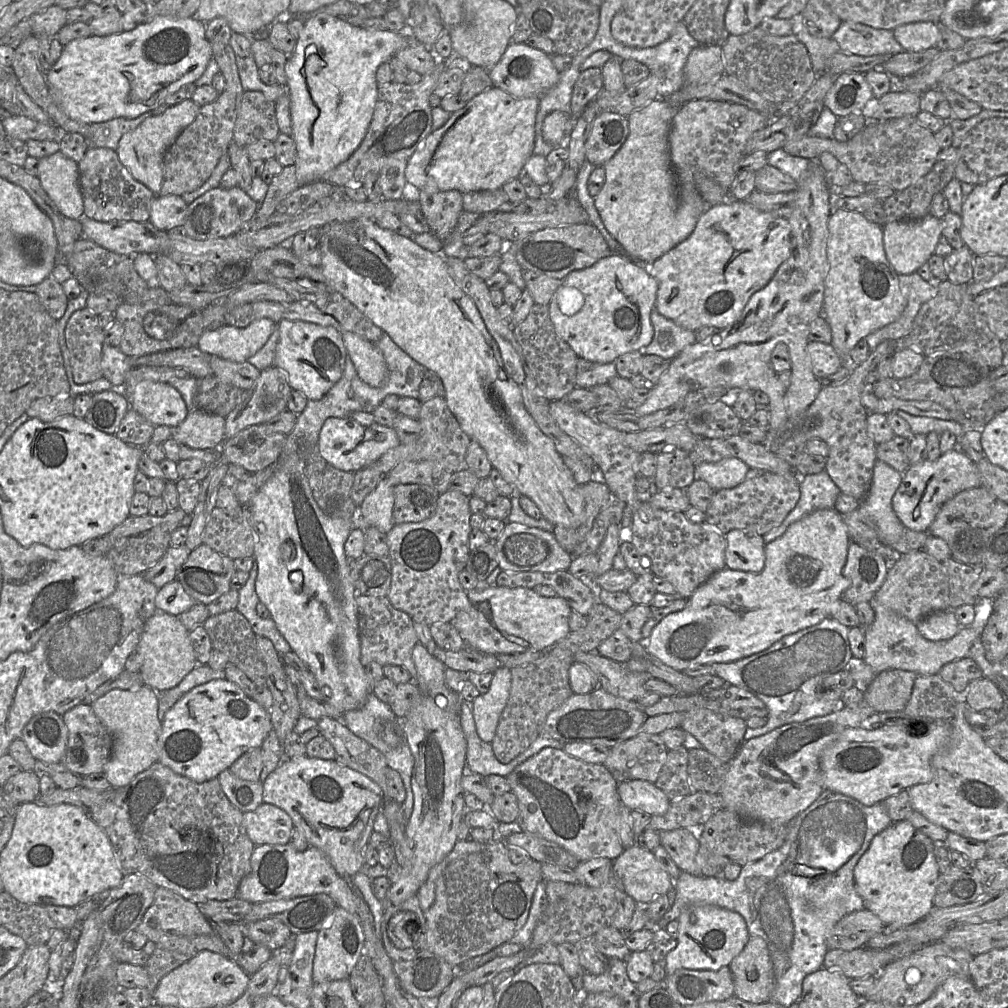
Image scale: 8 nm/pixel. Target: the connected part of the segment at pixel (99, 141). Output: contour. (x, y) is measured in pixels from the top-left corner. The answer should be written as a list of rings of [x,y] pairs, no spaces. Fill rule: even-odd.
[[[152,111],[145,112],[133,119],[114,118],[106,122],[90,124],[88,129],[89,147],[117,149],[120,138],[134,130],[144,120],[153,116]]]

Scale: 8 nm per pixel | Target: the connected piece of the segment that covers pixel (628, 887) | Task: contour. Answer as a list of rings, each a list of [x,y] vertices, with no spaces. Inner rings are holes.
[[[637,844],[626,848],[612,865],[612,873],[620,880],[623,891],[637,903],[649,903],[659,895],[666,895],[675,888],[675,879],[666,872],[652,851]]]

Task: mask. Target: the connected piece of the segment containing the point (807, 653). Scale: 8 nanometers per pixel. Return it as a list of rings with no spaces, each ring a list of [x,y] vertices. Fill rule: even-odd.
[[[829,617],[814,626],[784,636],[759,653],[734,662],[710,664],[716,675],[727,684],[749,691],[767,706],[766,724],[760,728],[747,728],[744,741],[785,724],[825,716],[845,707],[842,699],[826,701],[818,698],[818,687],[824,678],[845,669],[853,657],[849,629]]]

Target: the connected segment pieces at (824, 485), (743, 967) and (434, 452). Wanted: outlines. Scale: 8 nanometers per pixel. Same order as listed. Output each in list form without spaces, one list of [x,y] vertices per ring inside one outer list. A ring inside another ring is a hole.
[[[826,470],[818,474],[800,477],[800,498],[792,511],[776,528],[765,534],[763,541],[769,544],[782,536],[790,525],[816,510],[834,508],[841,493]]]
[[[750,936],[729,968],[733,975],[734,996],[754,1004],[771,1002],[773,965],[768,947],[761,937]]]
[[[435,396],[423,401],[418,421],[421,425],[421,432],[415,441],[409,444],[400,443],[371,465],[376,466],[383,475],[387,475],[395,466],[404,461],[432,460],[440,463],[452,473],[468,468],[466,453],[471,438],[461,428],[458,420],[449,409],[445,398]]]

